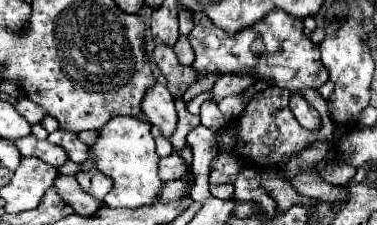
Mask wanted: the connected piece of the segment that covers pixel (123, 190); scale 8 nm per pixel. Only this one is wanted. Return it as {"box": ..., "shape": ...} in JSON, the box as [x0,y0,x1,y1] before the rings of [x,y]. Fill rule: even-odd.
{"box":[89,117,165,209],"shape":[[[113,117],[105,127],[99,129],[97,143],[89,149],[91,157],[97,161],[97,169],[113,179],[113,189],[105,195],[103,203],[111,209],[139,209],[143,205],[153,205],[161,197],[161,187],[165,181],[159,177],[159,155],[155,151],[155,141],[151,135],[151,125],[139,121],[137,117]]]}

